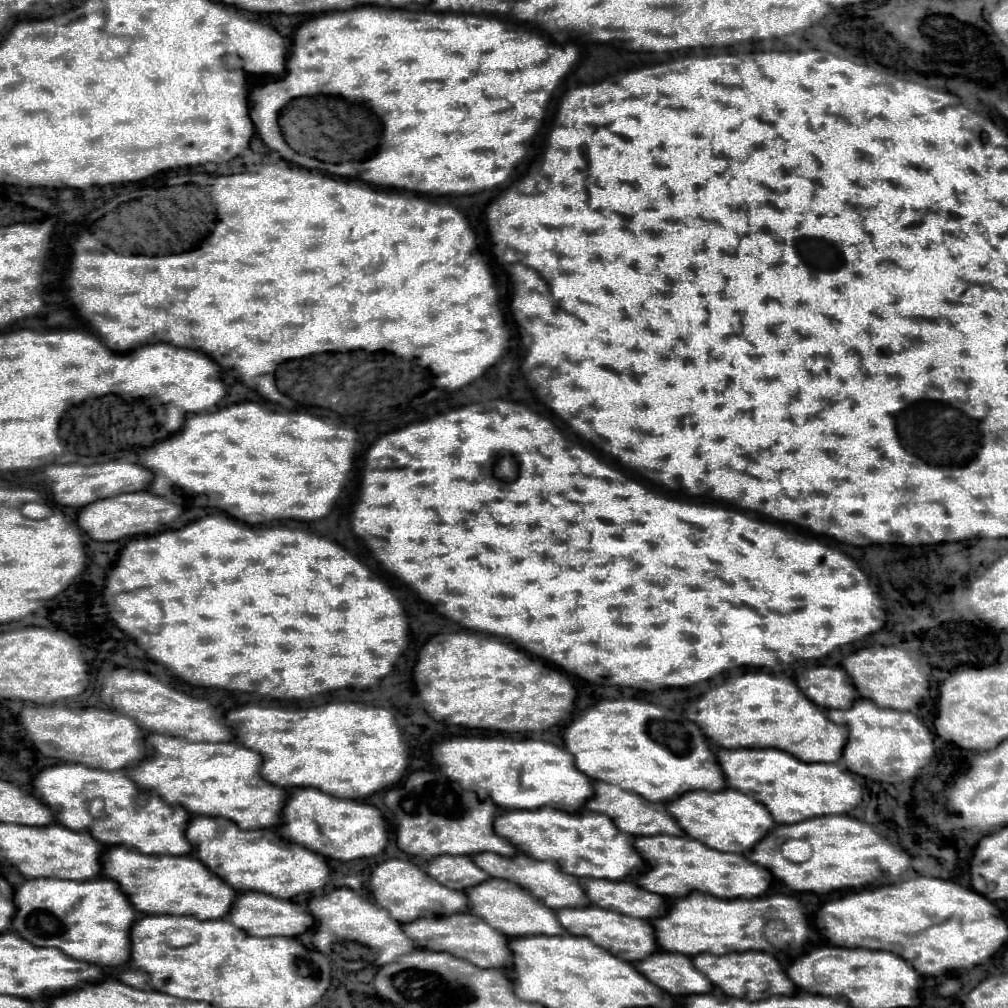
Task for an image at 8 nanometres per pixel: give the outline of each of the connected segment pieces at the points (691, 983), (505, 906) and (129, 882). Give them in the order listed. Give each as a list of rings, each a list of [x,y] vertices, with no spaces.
[[[655,952],[637,964],[637,970],[657,988],[671,996],[691,996],[711,992],[707,976],[693,966],[693,960],[683,954]]]
[[[489,878],[485,884],[479,884],[477,888],[469,890],[469,904],[471,910],[479,916],[483,916],[495,930],[503,932],[507,938],[519,938],[519,936],[563,936],[567,930],[559,924],[557,912],[543,906],[539,900],[533,900],[531,892],[527,888],[521,888],[515,882]]]
[[[113,846],[107,852],[109,876],[119,884],[131,906],[141,914],[183,914],[197,920],[225,918],[233,906],[231,886],[213,876],[209,868],[193,856],[145,856],[133,846]]]

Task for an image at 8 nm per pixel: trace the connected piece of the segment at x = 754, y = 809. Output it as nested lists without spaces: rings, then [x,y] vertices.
[[[725,788],[721,792],[687,792],[685,796],[673,800],[669,804],[669,810],[691,838],[701,840],[709,848],[717,848],[717,852],[745,854],[775,828],[775,820],[769,814],[767,806],[755,800],[751,794],[735,788]]]

